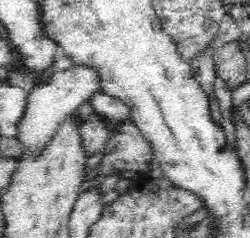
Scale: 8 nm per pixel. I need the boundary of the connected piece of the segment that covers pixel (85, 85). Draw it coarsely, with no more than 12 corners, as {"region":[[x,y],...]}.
{"region":[[99,68],[51,70],[28,93],[18,137],[39,149],[60,121],[102,92]]}

